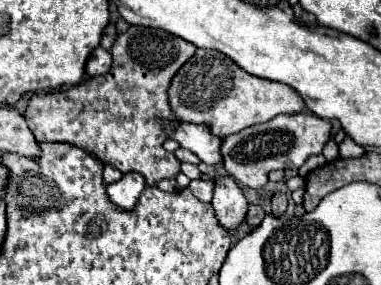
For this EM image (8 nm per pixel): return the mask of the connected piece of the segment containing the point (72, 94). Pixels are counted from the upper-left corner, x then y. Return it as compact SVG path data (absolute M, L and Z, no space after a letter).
M130 26L128 32L118 34L114 48L110 50L114 64L112 70L104 76L86 78L78 86L70 86L66 90L56 92L40 92L30 98L30 104L24 112L24 118L36 136L38 142L68 142L82 150L88 150L100 162L112 164L120 172L140 172L146 178L146 186L154 186L162 178L176 178L180 174L180 160L166 152L162 148L164 130L160 120L176 120L176 116L170 110L168 104L168 82L172 80L172 74L196 52L196 46L166 32L166 30L154 30L144 26Z

